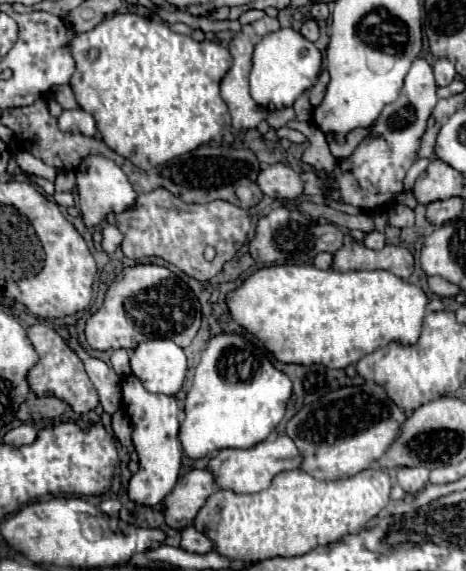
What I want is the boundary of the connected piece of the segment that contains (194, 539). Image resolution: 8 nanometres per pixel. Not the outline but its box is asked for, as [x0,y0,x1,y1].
[181,527,213,553]

